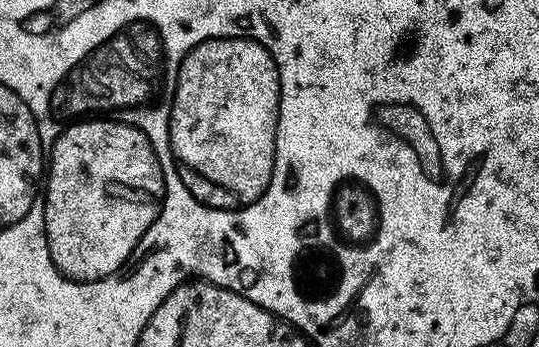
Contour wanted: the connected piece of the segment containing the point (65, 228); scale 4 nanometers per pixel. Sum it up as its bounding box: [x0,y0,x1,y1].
[40,110,168,286]

